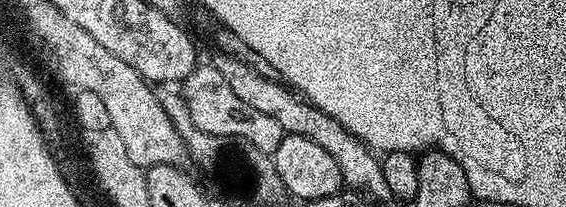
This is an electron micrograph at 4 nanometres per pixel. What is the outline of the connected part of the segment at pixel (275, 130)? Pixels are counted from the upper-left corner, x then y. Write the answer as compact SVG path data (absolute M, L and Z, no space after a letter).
M197 66L184 81L182 81L182 95L186 106L190 110L190 118L194 118L194 126L211 136L227 138L227 136L241 136L257 152L274 154L286 133L274 118L262 114L258 110L250 110L246 102L242 102L234 94L230 82L218 74L215 66Z

